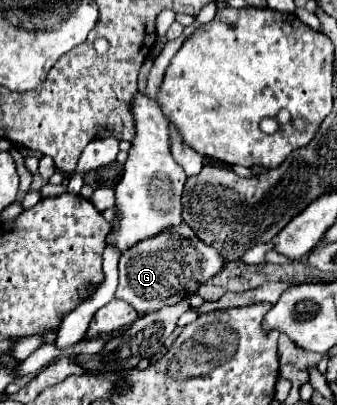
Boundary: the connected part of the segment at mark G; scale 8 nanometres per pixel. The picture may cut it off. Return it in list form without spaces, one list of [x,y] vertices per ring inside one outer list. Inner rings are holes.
[[[181,224],[159,234],[157,238],[139,242],[119,260],[119,286],[115,298],[125,300],[137,312],[155,312],[163,306],[179,302],[189,292],[195,292],[203,282],[209,282],[221,270],[221,258],[213,246],[199,242],[195,232]]]

